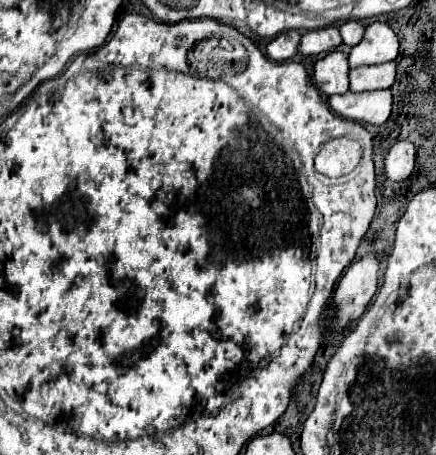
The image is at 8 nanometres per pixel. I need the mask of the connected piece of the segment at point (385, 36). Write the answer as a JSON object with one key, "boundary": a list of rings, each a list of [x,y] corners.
{"boundary":[[[371,23],[365,29],[365,35],[359,45],[355,45],[349,53],[349,65],[379,65],[397,59],[399,39],[391,27],[385,23]]]}

